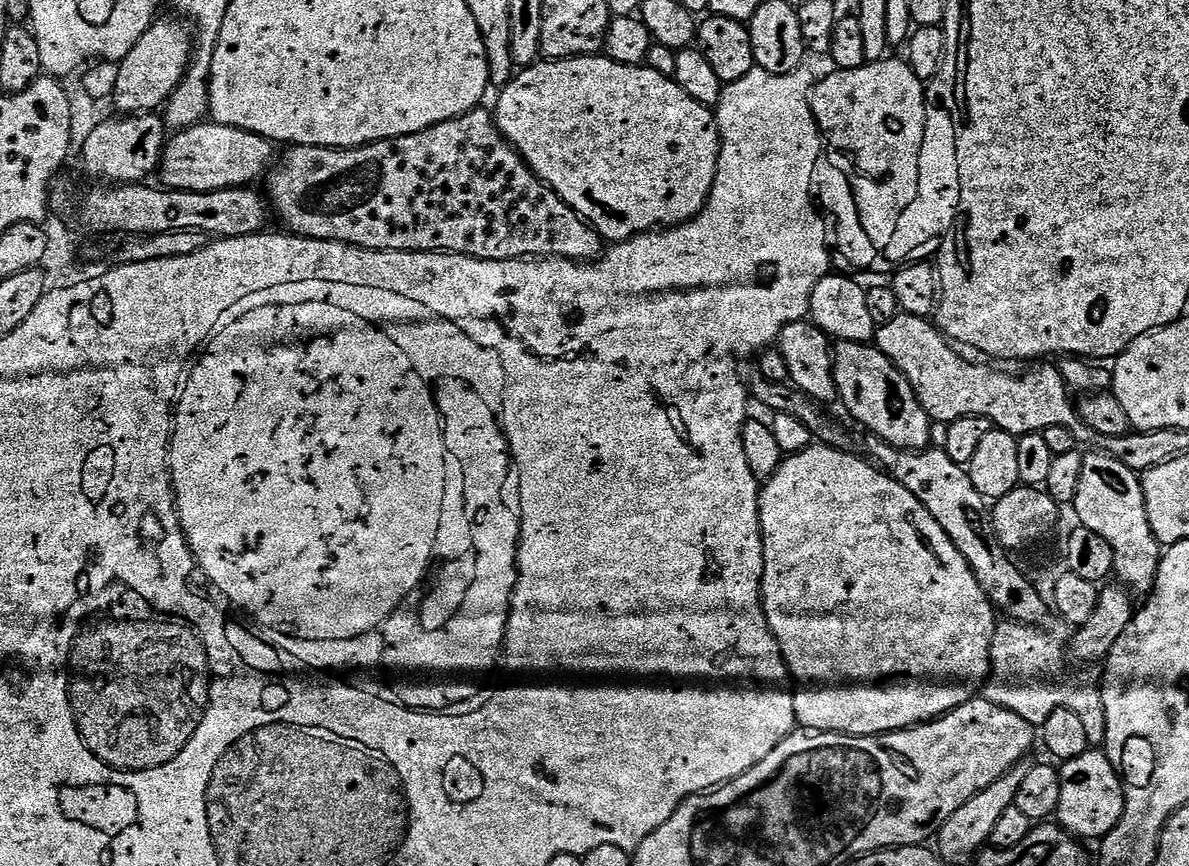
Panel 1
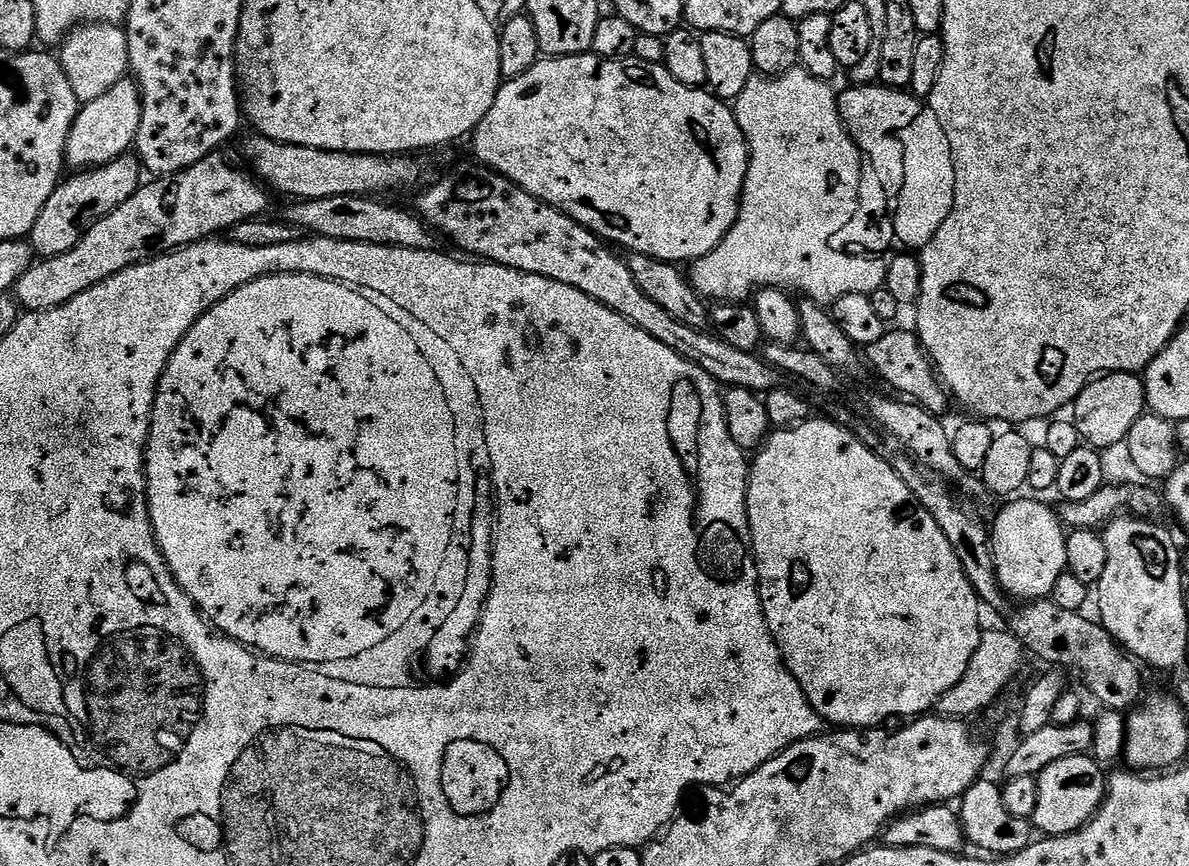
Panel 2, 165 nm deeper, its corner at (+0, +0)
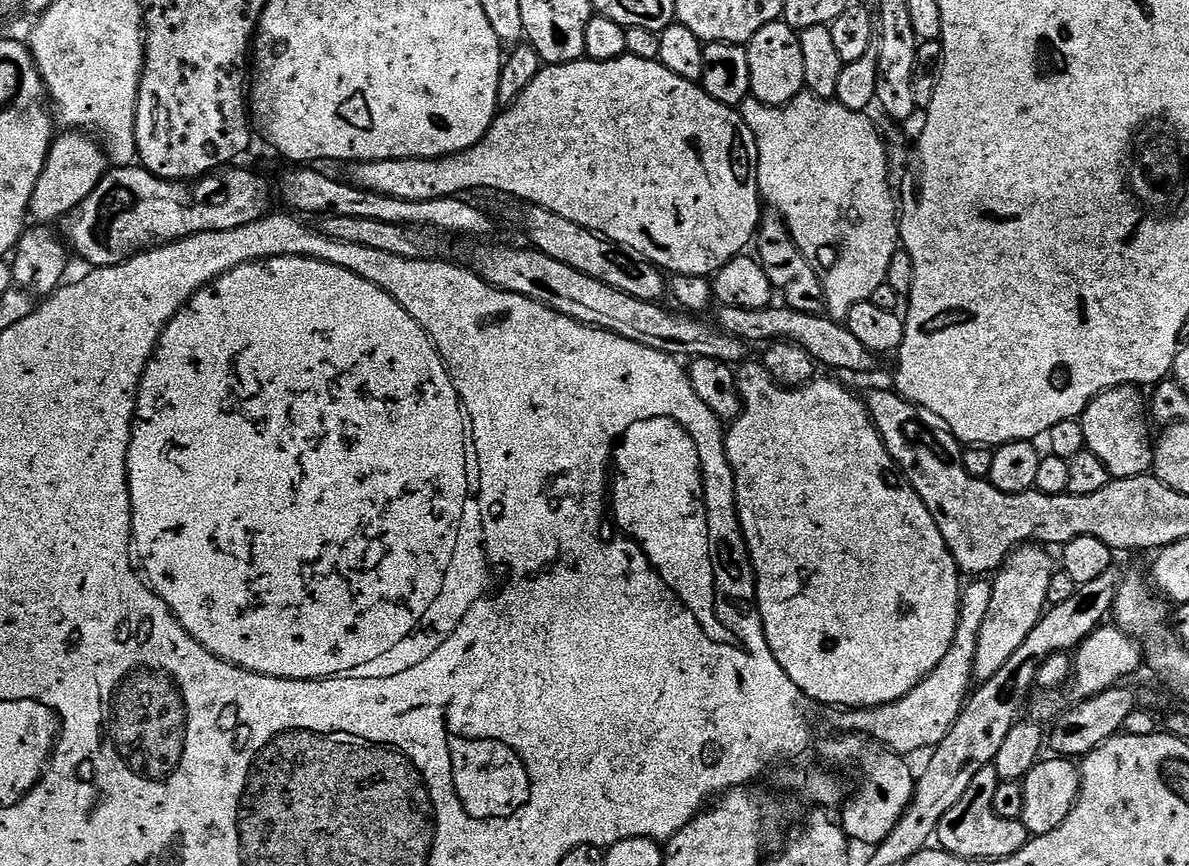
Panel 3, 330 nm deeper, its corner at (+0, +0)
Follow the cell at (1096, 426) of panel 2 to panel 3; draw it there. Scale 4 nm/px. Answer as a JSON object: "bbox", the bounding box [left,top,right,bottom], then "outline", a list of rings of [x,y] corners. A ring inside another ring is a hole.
{"bbox":[1078,384,1152,480],"outline":[[[1123,384],[1117,388],[1108,388],[1095,396],[1078,417],[1084,435],[1084,447],[1093,452],[1106,466],[1113,480],[1125,480],[1145,475],[1152,466],[1152,449],[1148,424],[1150,416],[1146,411],[1146,396],[1135,384]]]}

